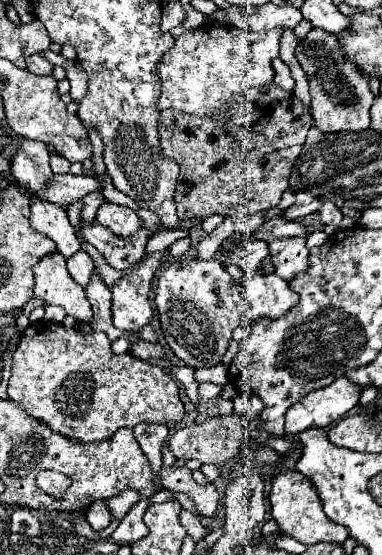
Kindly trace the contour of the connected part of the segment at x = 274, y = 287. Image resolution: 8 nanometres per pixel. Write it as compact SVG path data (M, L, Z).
M262 267L244 273L242 277L244 295L250 301L248 319L254 321L262 315L270 319L278 319L286 311L290 311L296 305L296 293L288 287L288 283L282 277L276 277L276 273L266 275Z

